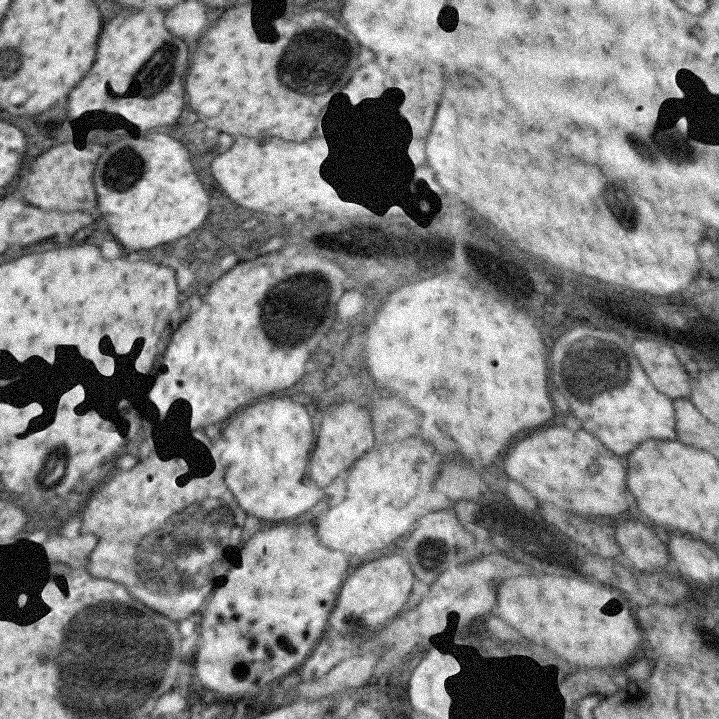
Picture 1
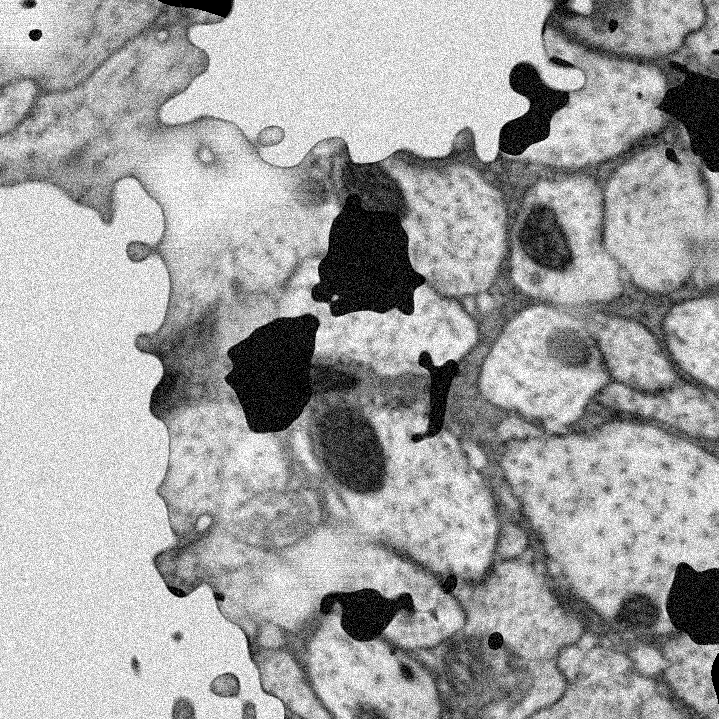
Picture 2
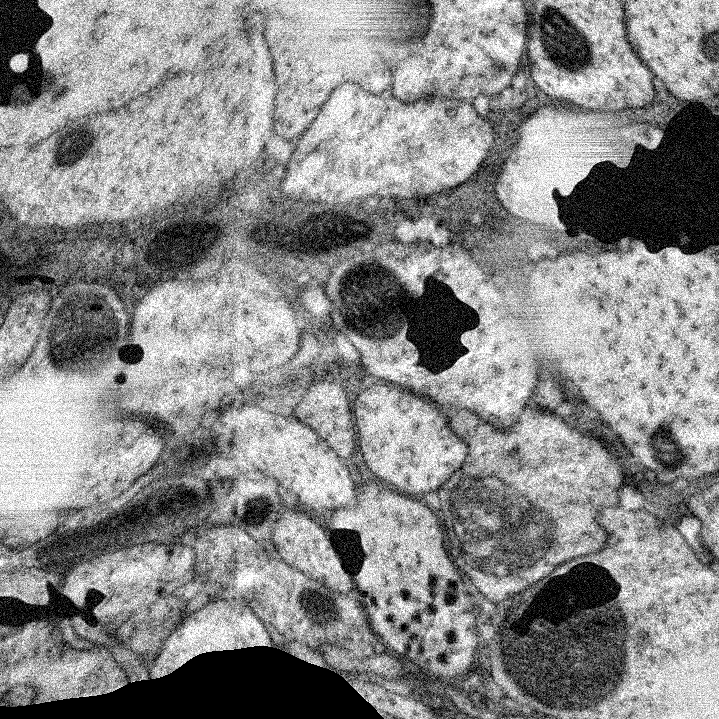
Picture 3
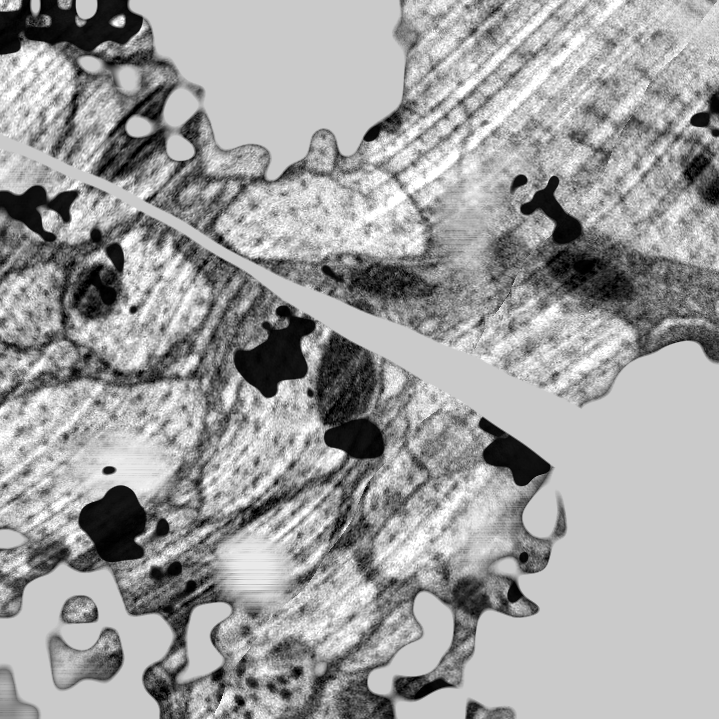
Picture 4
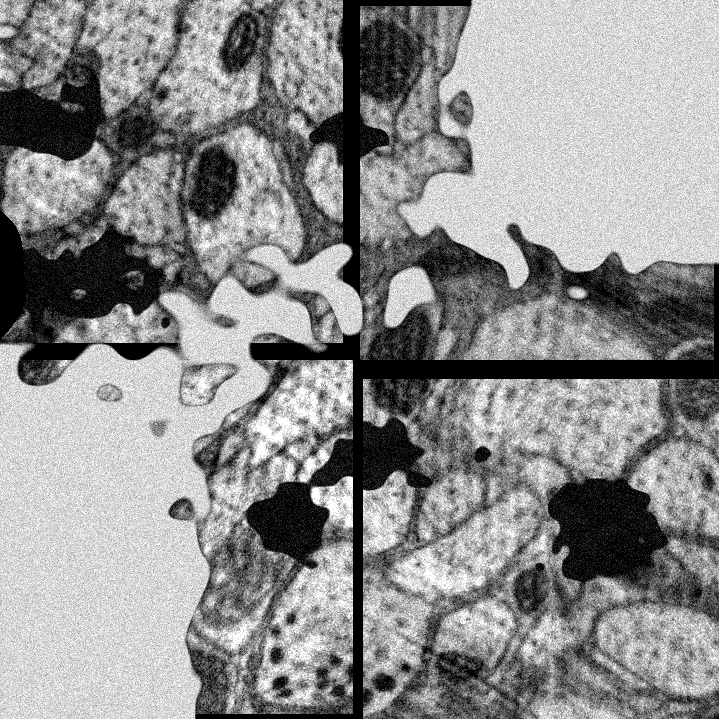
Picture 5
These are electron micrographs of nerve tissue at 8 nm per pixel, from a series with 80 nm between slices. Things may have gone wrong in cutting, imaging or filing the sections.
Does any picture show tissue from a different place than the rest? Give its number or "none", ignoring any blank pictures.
none

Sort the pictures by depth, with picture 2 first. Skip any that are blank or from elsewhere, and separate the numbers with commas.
2, 4, 3, 1, 5

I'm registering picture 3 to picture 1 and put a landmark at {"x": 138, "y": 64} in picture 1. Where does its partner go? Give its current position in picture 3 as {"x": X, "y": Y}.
{"x": 574, "y": 26}

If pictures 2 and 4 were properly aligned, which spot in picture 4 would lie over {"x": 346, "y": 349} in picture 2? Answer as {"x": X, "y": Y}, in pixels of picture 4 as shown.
{"x": 358, "y": 245}

